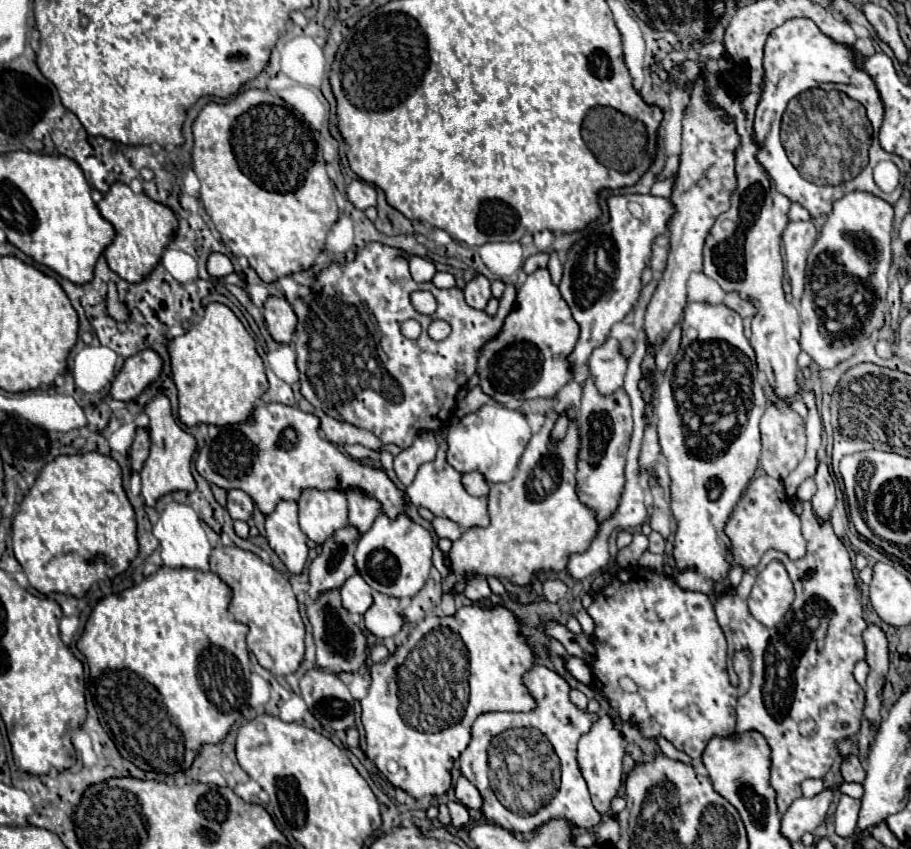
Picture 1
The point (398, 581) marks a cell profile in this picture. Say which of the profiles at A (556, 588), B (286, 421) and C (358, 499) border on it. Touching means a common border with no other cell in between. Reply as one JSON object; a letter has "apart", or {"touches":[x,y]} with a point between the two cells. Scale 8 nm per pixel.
{"A":"apart","B":{"touches":[392,517]},"C":{"touches":[372,523]}}

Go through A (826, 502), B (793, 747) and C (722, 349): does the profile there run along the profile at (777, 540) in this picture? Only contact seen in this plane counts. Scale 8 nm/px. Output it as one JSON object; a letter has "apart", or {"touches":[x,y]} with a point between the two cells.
{"A":"apart","B":{"touches":[782,551]},"C":{"touches":[730,515]}}

